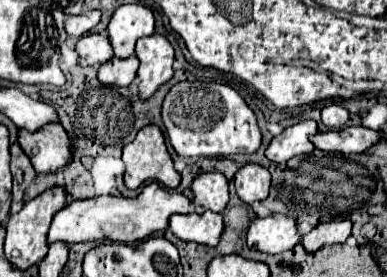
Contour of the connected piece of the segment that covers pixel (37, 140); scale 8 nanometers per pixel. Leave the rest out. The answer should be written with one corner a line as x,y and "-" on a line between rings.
49,124
41,132
19,130
19,144
37,172
51,174
73,162
71,138
61,124

